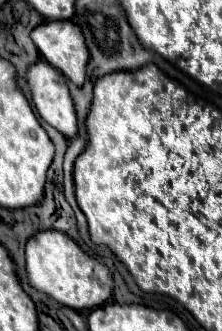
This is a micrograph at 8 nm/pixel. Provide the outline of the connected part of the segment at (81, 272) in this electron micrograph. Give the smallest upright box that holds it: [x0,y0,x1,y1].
[25,230,113,310]

